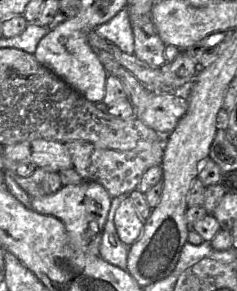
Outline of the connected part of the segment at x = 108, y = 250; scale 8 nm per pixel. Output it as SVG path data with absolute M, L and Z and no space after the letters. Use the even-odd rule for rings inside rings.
M120 195L112 198L111 207L99 247L99 256L103 260L123 270L126 270L127 268L129 246L120 240L115 228L114 216L121 202L127 197L128 195Z

